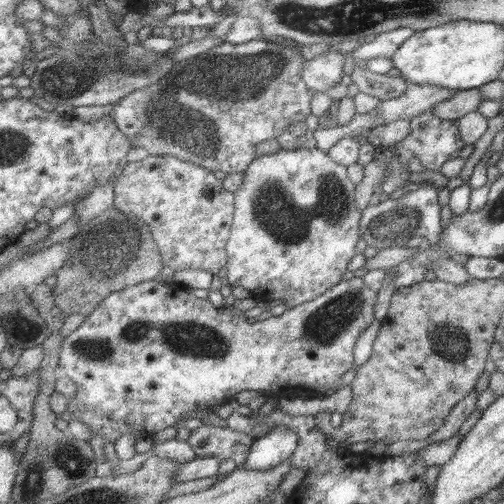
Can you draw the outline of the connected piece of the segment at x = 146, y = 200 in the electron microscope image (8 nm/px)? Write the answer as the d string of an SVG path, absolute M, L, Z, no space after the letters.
M149 155L139 162L129 163L123 175L117 179L114 205L127 216L135 216L148 223L166 266L175 272L199 269L217 274L228 265L228 243L232 238L236 213L235 196L233 192L225 190L222 175L215 171L175 156Z

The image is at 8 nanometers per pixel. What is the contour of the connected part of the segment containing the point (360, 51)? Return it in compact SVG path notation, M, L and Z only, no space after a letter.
M401 27L397 30L389 30L389 32L381 32L368 43L362 43L358 48L353 50L349 55L359 62L367 61L371 58L382 56L393 58L393 55L399 50L399 47L415 34L413 27Z

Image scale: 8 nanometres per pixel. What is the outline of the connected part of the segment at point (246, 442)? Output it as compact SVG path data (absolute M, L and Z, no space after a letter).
M216 422L209 423L207 425L203 424L201 427L191 431L187 440L196 451L196 455L198 457L216 457L219 459L229 458L233 459L237 466L241 466L247 463L248 457L250 456L252 450L252 446L256 441L253 439L253 437L251 437L251 435L233 430L229 426L223 428Z

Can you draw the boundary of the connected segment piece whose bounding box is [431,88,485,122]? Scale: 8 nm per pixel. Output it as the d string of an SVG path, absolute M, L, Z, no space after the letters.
M478 88L459 91L459 93L453 95L451 99L435 105L431 110L431 114L439 116L439 118L445 118L445 120L455 120L458 122L465 114L478 110L479 105L481 105L483 101L485 101L485 97L481 95Z

